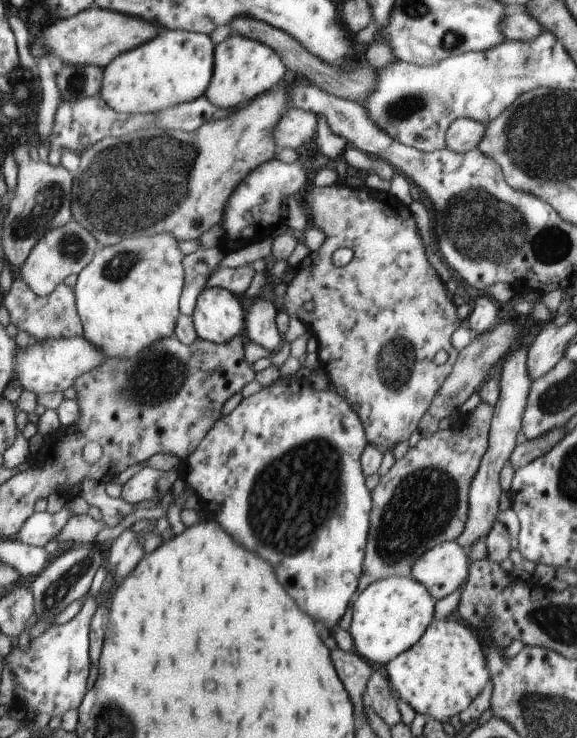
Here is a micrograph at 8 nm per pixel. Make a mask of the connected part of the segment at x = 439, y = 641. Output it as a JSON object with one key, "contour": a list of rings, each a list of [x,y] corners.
{"contour":[[[434,620],[422,638],[387,662],[382,670],[397,698],[410,704],[416,713],[441,722],[466,710],[490,680],[480,635],[456,620]]]}

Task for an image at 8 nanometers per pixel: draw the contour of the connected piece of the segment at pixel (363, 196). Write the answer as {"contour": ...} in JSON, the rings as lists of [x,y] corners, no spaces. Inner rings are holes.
{"contour":[[[311,186],[308,194],[304,197],[306,200],[306,214],[310,224],[317,226],[325,234],[323,245],[316,252],[311,252],[306,258],[299,262],[294,268],[295,274],[287,283],[288,288],[282,296],[284,302],[284,313],[289,316],[298,316],[302,322],[308,327],[318,341],[317,353],[319,354],[319,364],[323,368],[327,378],[334,384],[337,393],[346,399],[352,410],[358,414],[358,418],[362,421],[362,426],[366,433],[366,438],[370,445],[377,446],[382,450],[394,449],[400,442],[406,442],[414,431],[418,429],[418,424],[422,420],[422,416],[426,414],[426,410],[432,404],[432,398],[436,396],[436,392],[440,390],[440,386],[452,370],[455,360],[459,354],[450,342],[452,334],[460,327],[461,320],[457,314],[457,303],[452,300],[446,288],[446,283],[438,276],[436,270],[426,260],[426,247],[423,245],[422,237],[417,228],[414,226],[415,218],[410,212],[409,206],[392,196],[389,192],[384,192],[369,187],[348,188],[348,186],[328,186],[321,188],[320,186]],[[338,248],[351,248],[354,251],[354,258],[344,267],[336,267],[332,263],[332,254]],[[312,302],[313,310],[308,312],[304,308],[304,304]]]}

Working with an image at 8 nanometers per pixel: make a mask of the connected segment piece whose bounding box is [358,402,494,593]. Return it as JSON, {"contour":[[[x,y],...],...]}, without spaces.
{"contour":[[[481,402],[477,408],[455,430],[439,430],[430,438],[421,437],[416,446],[395,460],[388,474],[379,478],[378,485],[371,492],[372,510],[369,516],[370,532],[365,548],[362,576],[358,583],[358,593],[374,581],[389,576],[408,577],[412,566],[427,550],[432,550],[442,542],[456,541],[464,532],[468,518],[468,494],[473,477],[478,472],[482,457],[489,447],[489,432],[494,408]]]}

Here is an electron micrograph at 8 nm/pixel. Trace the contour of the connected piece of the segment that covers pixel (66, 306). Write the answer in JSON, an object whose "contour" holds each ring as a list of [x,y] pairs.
{"contour":[[[16,274],[8,294],[4,296],[3,304],[10,316],[12,328],[30,334],[32,342],[84,336],[84,324],[77,311],[76,290],[66,284],[58,285],[50,296],[42,297],[34,294],[28,284]]]}

